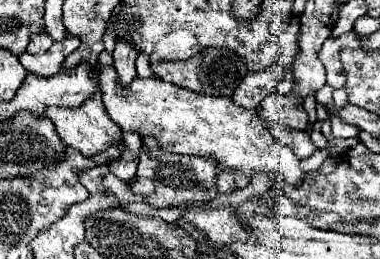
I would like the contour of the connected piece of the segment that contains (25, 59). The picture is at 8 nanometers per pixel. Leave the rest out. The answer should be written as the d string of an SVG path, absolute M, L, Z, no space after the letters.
M69 35L69 39L61 39L61 41L55 41L51 45L51 49L47 53L41 53L41 55L29 55L29 53L23 53L19 57L21 65L29 71L29 73L35 73L35 75L57 75L63 67L63 61L67 57L67 43L69 43L69 53L77 49L77 45L81 43L79 39L75 39L73 35Z

